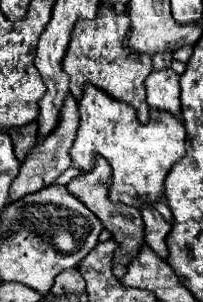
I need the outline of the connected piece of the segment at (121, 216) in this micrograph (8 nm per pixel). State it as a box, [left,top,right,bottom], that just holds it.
[67,156,145,278]

